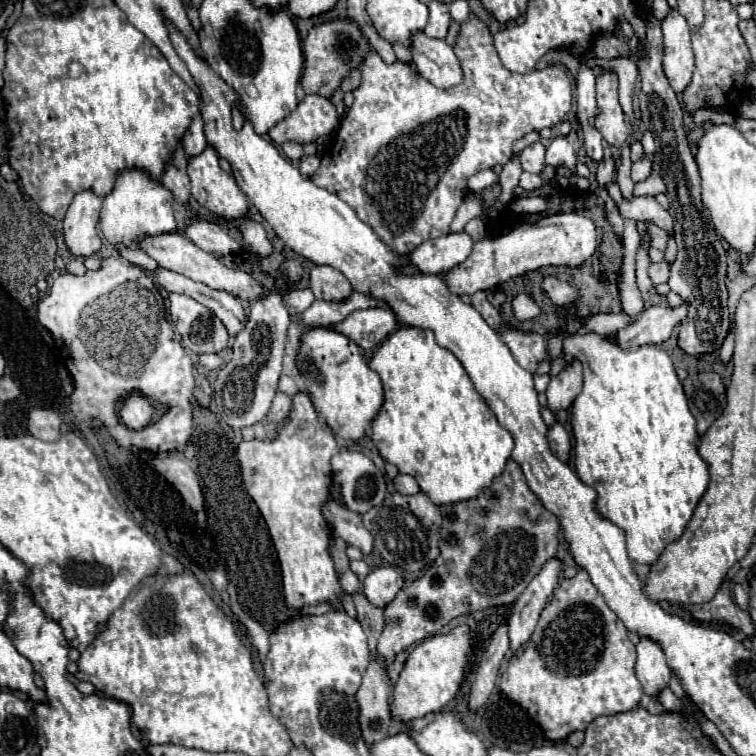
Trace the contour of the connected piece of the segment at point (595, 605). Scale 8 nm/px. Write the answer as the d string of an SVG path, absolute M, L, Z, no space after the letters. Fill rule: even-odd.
M579 569L573 579L563 579L559 583L553 599L539 617L529 645L521 645L513 651L509 665L501 675L501 691L527 709L551 741L563 741L573 731L585 731L595 717L631 711L639 703L645 691L635 677L635 645L629 641L625 625L609 609L585 569Z

